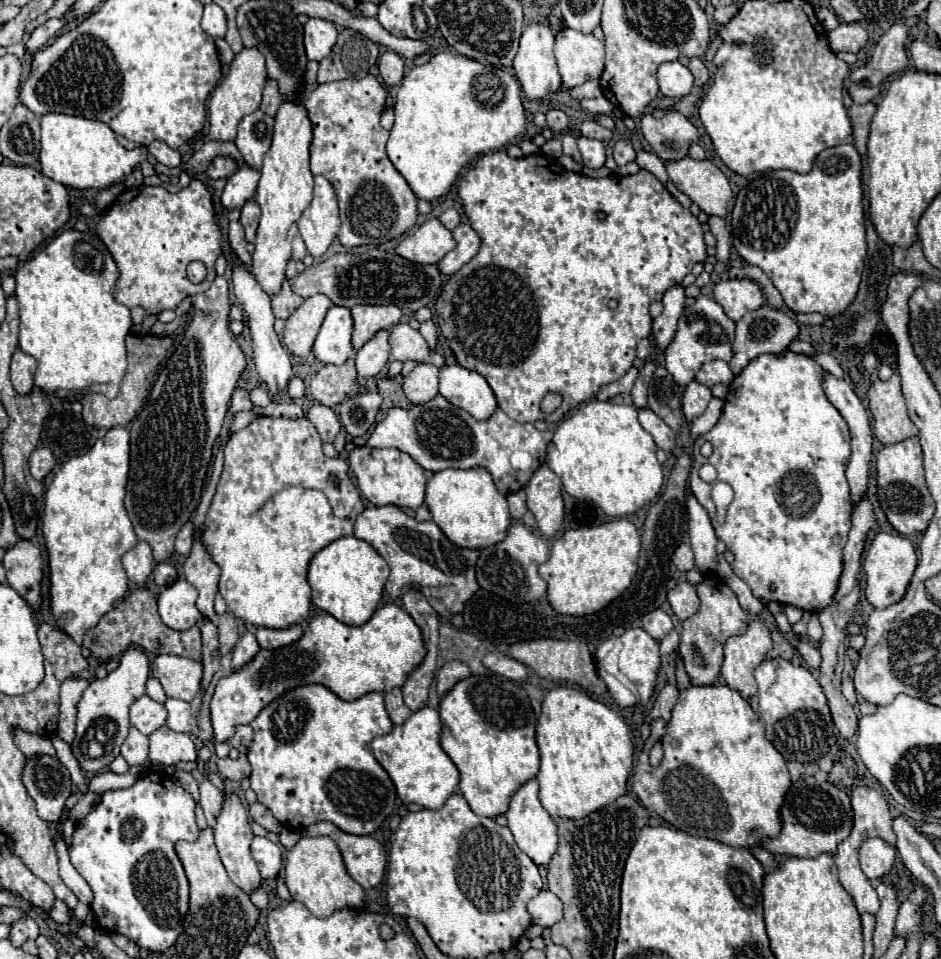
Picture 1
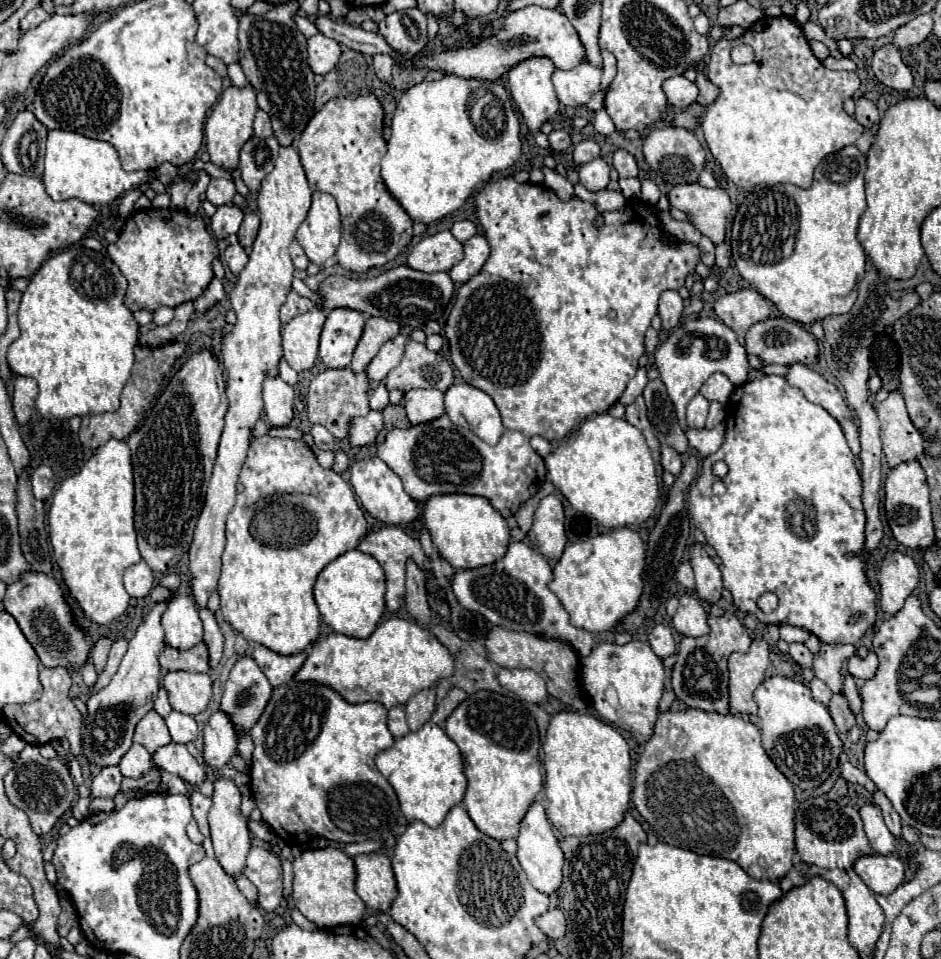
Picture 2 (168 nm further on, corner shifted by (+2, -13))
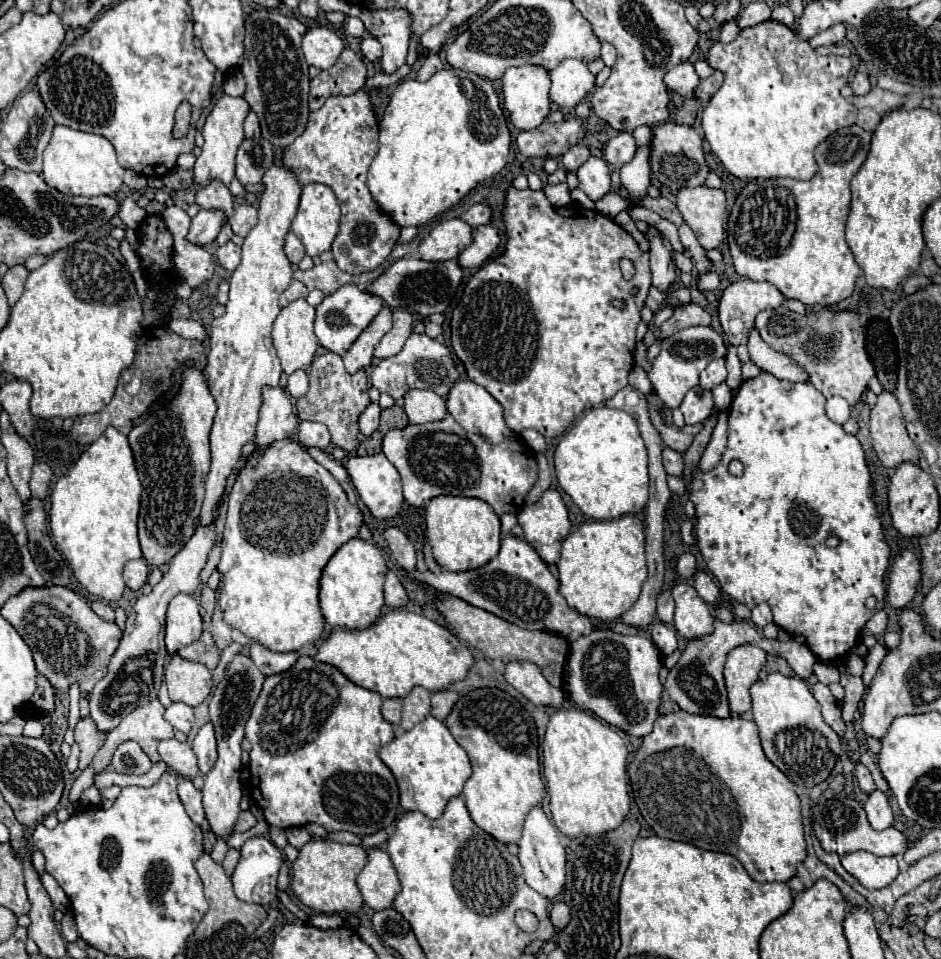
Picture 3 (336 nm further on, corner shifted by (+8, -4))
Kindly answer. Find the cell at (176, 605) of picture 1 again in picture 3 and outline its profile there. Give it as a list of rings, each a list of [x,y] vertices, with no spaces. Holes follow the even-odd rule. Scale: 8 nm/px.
[[[176,594],[166,612],[166,648],[174,654],[178,648],[196,642],[202,634],[198,600],[188,594]]]

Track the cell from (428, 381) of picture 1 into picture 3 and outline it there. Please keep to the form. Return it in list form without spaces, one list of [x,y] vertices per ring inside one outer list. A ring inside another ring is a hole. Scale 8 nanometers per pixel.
[[[410,390],[404,396],[404,410],[410,424],[426,424],[440,420],[446,414],[446,404],[434,390]]]

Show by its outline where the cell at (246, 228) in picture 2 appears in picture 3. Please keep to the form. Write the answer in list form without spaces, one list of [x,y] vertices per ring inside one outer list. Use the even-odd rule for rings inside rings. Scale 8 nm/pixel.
[[[240,202],[232,214],[232,218],[228,220],[228,224],[232,226],[234,234],[240,234],[240,236],[246,236],[254,226],[256,226],[256,206],[252,204],[246,204],[246,202]]]

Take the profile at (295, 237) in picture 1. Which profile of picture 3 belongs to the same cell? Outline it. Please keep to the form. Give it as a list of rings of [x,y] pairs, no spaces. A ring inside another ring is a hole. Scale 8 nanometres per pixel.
[[[288,232],[288,236],[286,236],[284,252],[286,252],[288,260],[290,260],[294,266],[298,266],[298,262],[304,258],[304,246],[302,246],[302,242],[300,242],[292,232]]]

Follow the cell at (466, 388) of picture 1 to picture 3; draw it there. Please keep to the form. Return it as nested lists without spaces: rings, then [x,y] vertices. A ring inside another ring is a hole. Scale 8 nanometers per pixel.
[[[458,380],[448,398],[446,408],[452,418],[472,434],[482,434],[492,444],[500,444],[514,432],[504,424],[502,406],[490,396],[490,392],[472,380]]]

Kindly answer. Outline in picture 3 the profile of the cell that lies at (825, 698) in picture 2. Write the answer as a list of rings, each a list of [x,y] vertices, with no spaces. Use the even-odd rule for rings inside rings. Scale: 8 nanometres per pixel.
[[[816,682],[812,686],[812,694],[814,694],[814,698],[818,700],[818,704],[822,708],[822,716],[826,720],[826,724],[830,724],[832,730],[838,736],[842,736],[846,732],[846,726],[844,726],[844,722],[840,718],[840,702],[832,696],[832,692],[828,690],[828,686],[820,684],[820,682]]]

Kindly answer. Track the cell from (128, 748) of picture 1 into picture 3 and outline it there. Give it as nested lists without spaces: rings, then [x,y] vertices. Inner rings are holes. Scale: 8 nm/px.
[[[132,740],[120,744],[112,758],[112,768],[120,774],[144,774],[150,770],[150,766],[152,766],[150,758]]]

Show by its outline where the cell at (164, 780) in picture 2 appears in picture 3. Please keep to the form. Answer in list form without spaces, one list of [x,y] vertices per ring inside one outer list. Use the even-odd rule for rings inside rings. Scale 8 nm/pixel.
[[[152,700],[152,702],[148,702],[146,706],[140,706],[140,708],[136,708],[132,714],[128,714],[128,716],[122,720],[122,724],[120,724],[116,730],[112,730],[112,732],[108,734],[104,746],[102,746],[102,748],[98,750],[98,754],[94,756],[94,762],[90,762],[90,766],[86,766],[86,770],[82,770],[82,772],[78,774],[76,782],[74,782],[72,788],[70,788],[70,800],[72,800],[72,802],[78,802],[82,790],[86,790],[86,788],[90,788],[90,786],[94,784],[94,776],[100,774],[100,772],[104,772],[104,770],[108,768],[114,750],[116,750],[122,742],[126,742],[126,740],[138,742],[140,748],[146,752],[146,756],[148,756],[154,764],[160,762],[160,754],[158,754],[158,750],[156,750],[156,748],[158,748],[158,742],[160,742],[162,738],[174,738],[174,728],[164,720],[162,714],[164,714],[164,706],[162,706],[158,700]]]

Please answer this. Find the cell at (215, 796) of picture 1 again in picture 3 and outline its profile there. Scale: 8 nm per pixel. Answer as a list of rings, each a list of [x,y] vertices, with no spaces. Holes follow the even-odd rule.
[[[178,778],[178,796],[188,812],[188,816],[192,818],[192,822],[202,824],[204,820],[204,810],[202,810],[202,792],[194,788],[192,780],[188,778]]]

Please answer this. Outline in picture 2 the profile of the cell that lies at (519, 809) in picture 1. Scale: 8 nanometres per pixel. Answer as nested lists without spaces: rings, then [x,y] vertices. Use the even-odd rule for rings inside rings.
[[[534,801],[532,807],[528,809],[526,817],[520,823],[520,835],[518,835],[516,841],[518,841],[518,861],[520,861],[522,869],[526,871],[532,887],[538,889],[540,893],[546,893],[546,895],[556,893],[560,883],[562,883],[564,853],[558,845],[556,835],[552,833],[552,825],[550,825],[550,821],[546,817],[546,811],[544,811],[540,801]]]

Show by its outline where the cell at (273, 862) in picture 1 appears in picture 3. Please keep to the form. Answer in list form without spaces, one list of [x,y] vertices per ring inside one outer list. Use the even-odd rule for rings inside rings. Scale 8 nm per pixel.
[[[256,836],[240,848],[240,862],[232,874],[234,892],[244,902],[260,906],[276,898],[276,878],[284,862],[284,854],[268,838]]]

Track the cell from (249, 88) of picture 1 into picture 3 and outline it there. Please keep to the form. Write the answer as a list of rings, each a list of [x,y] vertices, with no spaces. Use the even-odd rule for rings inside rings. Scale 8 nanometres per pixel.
[[[224,94],[220,100],[214,102],[212,112],[206,118],[206,124],[202,128],[202,136],[204,136],[204,146],[202,146],[202,154],[196,158],[194,164],[194,180],[200,186],[206,186],[212,178],[222,180],[226,186],[230,184],[230,180],[234,178],[234,158],[236,158],[236,150],[244,140],[244,128],[242,122],[246,118],[246,114],[250,112],[250,106],[244,98],[234,98]]]

